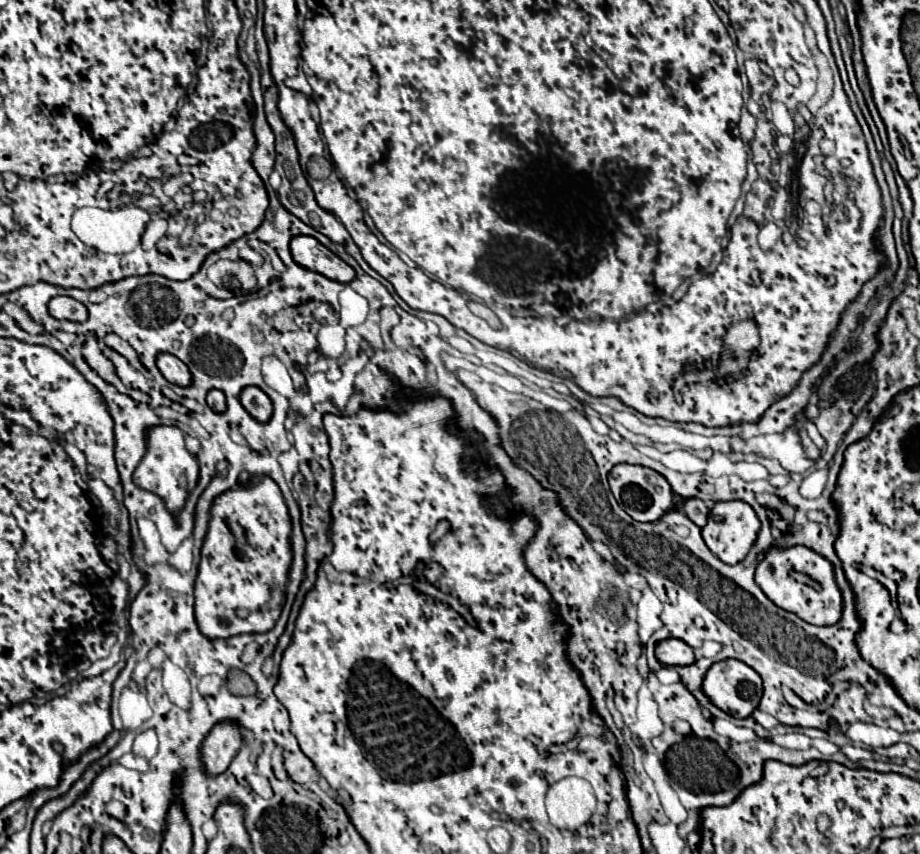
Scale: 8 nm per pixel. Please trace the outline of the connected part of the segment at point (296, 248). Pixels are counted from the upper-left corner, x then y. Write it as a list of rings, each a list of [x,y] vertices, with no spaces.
[[[296,235],[290,241],[290,251],[294,261],[306,269],[314,269],[328,279],[350,283],[356,277],[356,271],[344,263],[336,253],[332,253],[328,247],[324,247],[318,239],[312,235]]]

